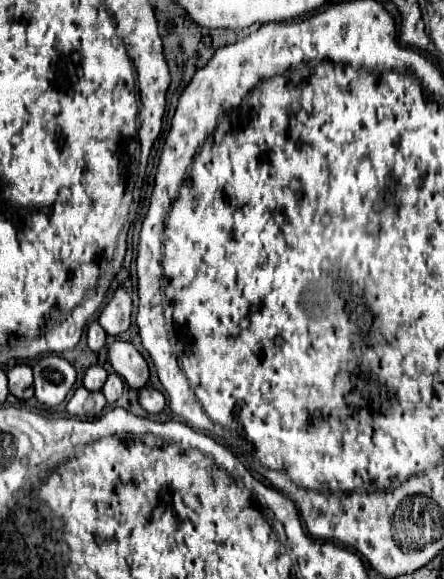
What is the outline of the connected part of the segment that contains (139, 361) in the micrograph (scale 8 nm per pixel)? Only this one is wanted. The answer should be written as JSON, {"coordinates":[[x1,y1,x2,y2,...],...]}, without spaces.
{"coordinates":[[113,340,107,346,107,360,111,362,113,370,127,380,127,384,135,390,143,388,149,380,149,366,145,358,137,352,131,342]]}

